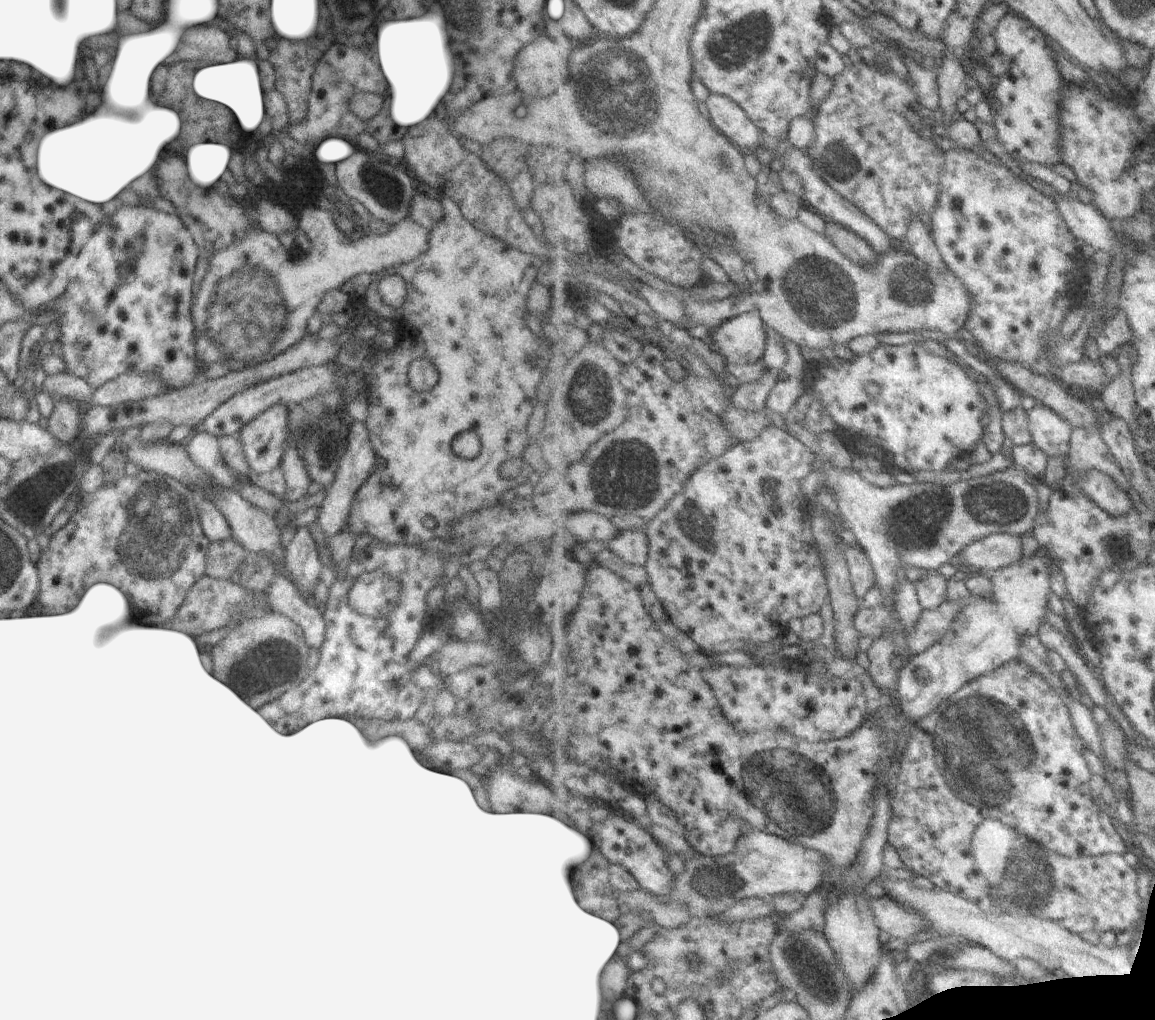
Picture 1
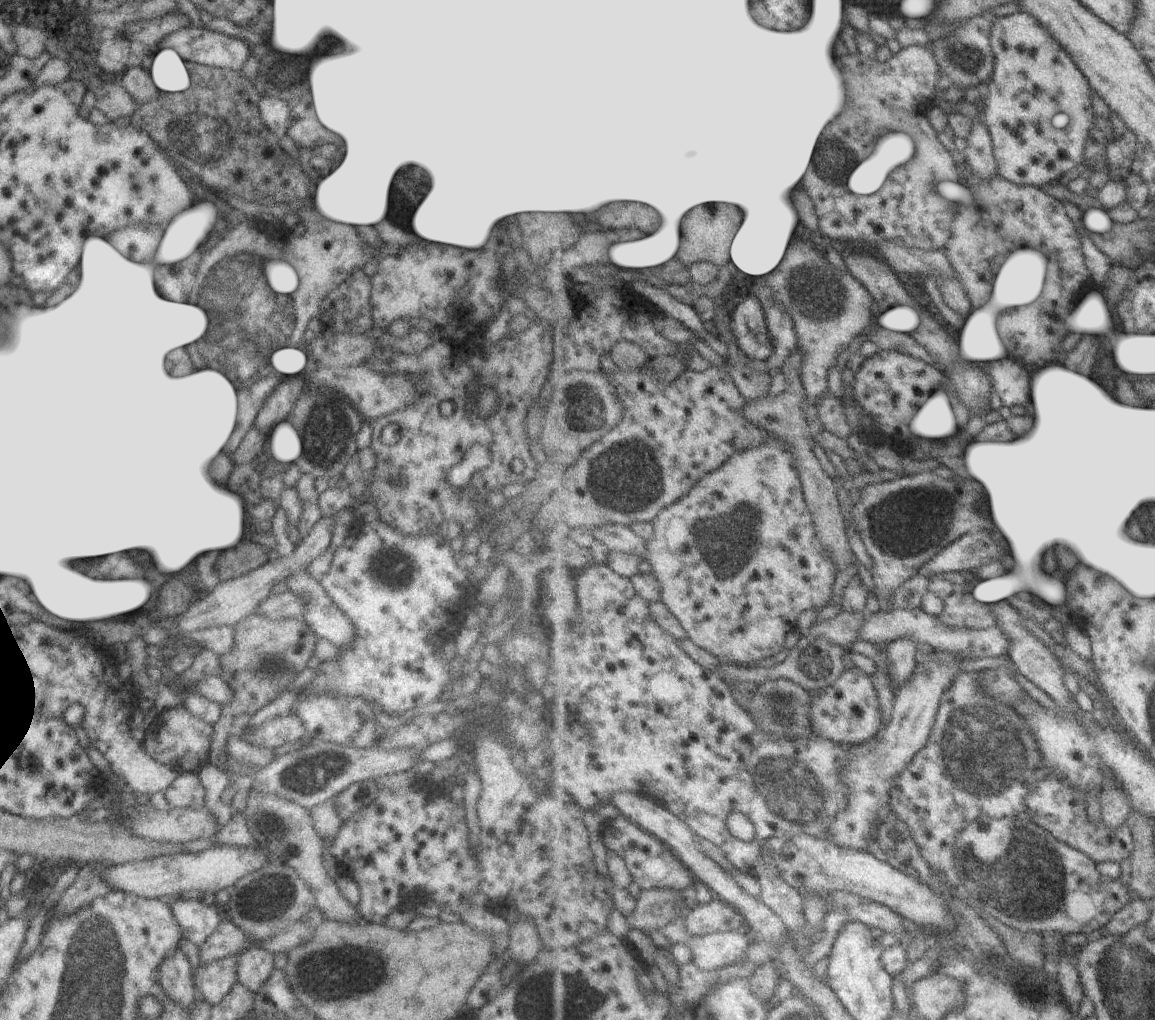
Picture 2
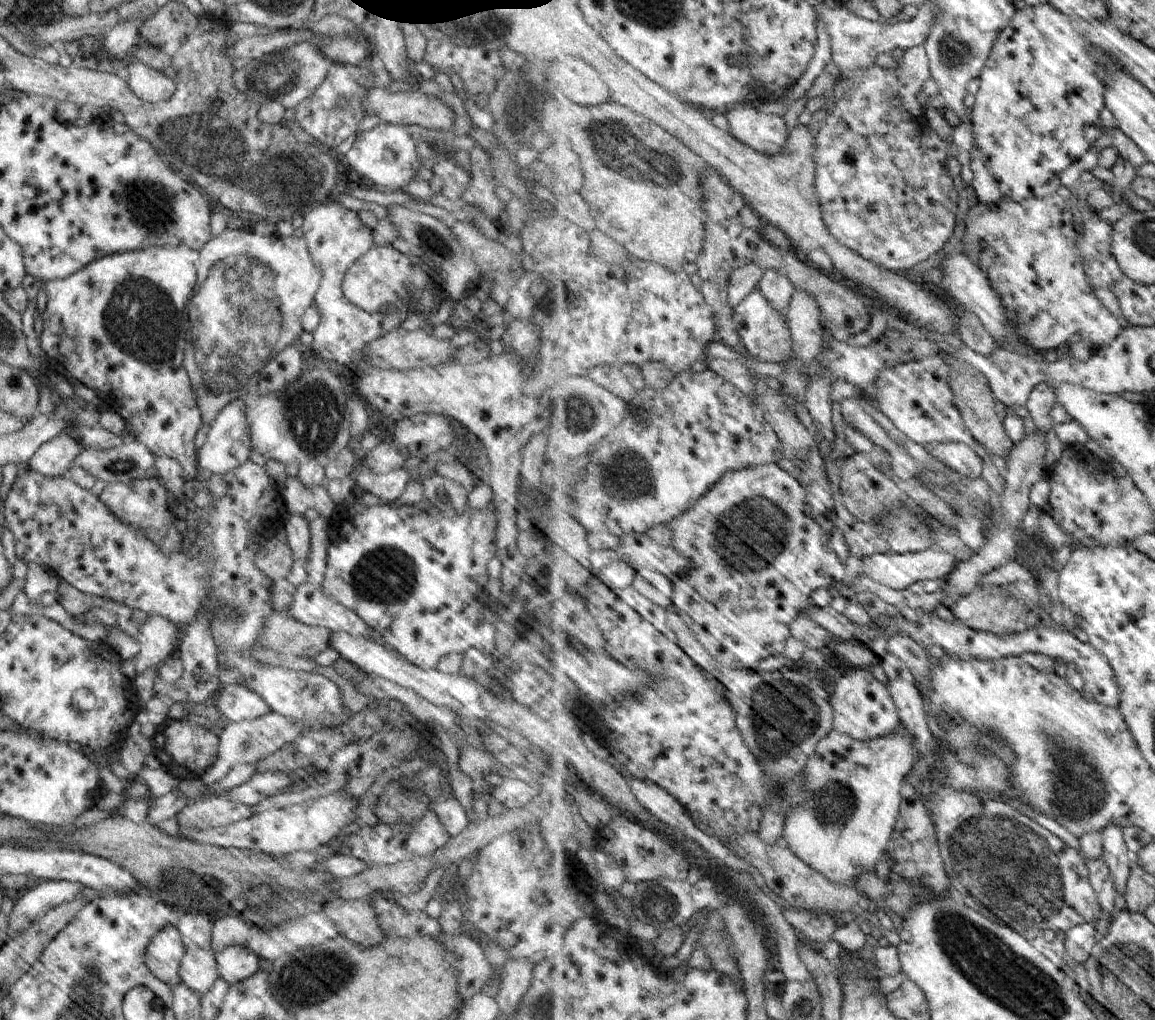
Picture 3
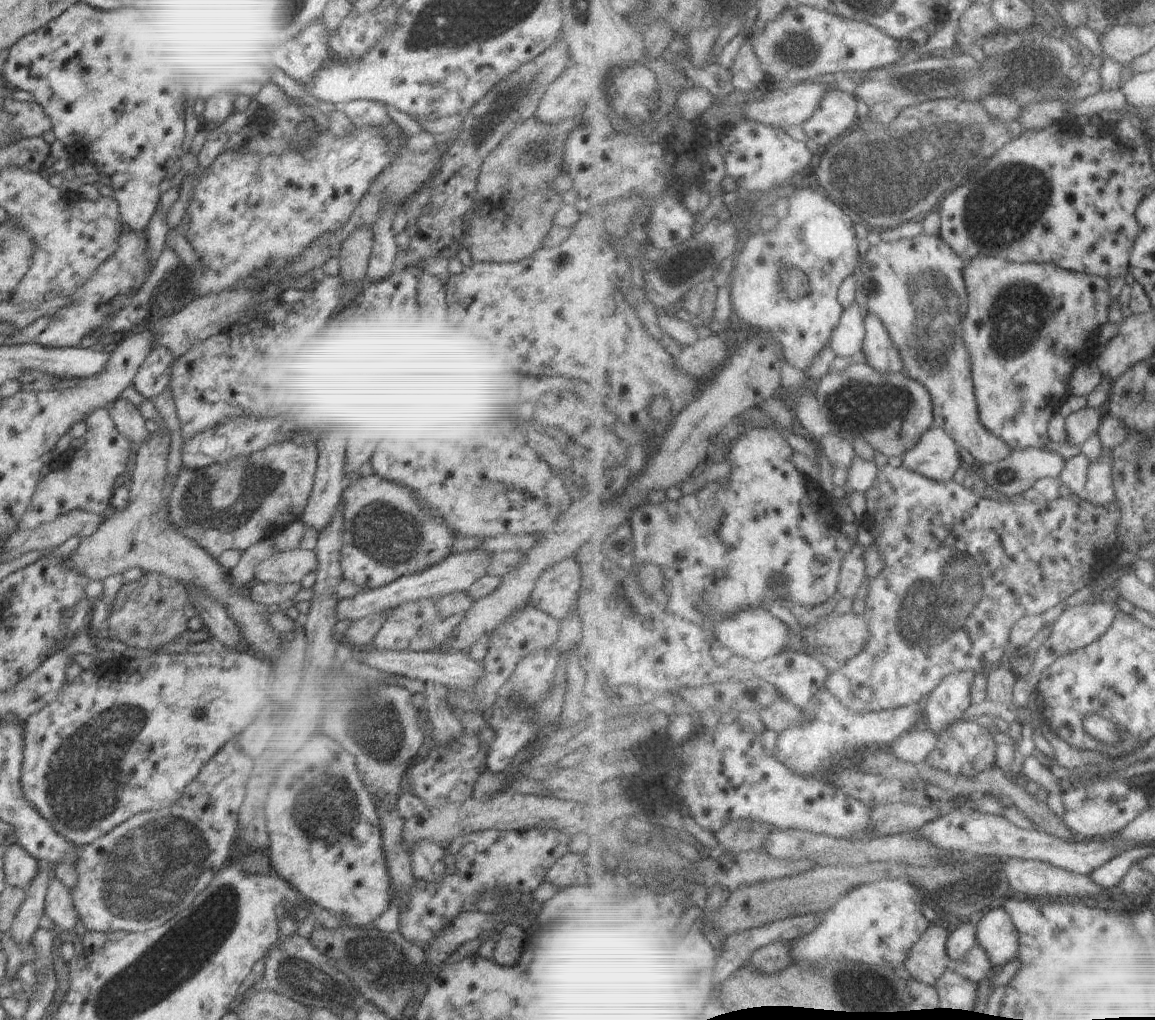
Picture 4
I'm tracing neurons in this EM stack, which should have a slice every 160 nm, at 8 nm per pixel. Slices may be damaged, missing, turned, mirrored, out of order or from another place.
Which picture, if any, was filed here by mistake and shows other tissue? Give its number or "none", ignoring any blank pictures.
none

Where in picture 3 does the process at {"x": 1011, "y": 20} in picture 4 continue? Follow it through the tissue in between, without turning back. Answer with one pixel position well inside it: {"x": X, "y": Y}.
{"x": 122, "y": 36}

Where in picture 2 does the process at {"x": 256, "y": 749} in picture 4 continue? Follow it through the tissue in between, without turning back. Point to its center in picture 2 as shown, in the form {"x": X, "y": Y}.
{"x": 849, "y": 712}

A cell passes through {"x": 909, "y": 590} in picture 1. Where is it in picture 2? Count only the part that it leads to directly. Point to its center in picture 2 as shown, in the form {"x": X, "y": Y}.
{"x": 902, "y": 663}

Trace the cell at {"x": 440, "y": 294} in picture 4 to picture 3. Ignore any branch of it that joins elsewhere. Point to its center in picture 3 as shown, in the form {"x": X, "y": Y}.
{"x": 745, "y": 281}

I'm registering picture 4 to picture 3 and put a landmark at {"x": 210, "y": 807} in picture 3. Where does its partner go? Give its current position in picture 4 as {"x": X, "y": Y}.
{"x": 944, "y": 807}

